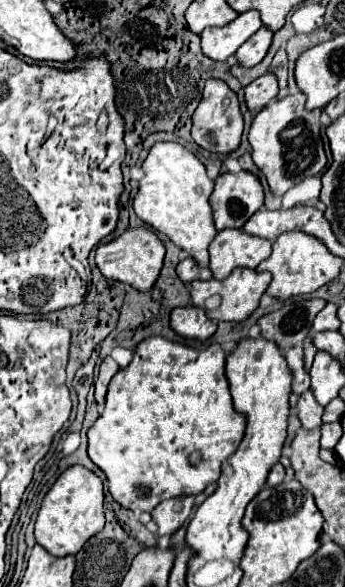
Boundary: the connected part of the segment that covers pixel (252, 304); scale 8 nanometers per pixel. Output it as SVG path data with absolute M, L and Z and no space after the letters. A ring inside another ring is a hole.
M236 267L230 277L226 277L224 281L218 279L210 279L210 281L192 281L190 283L190 297L192 297L192 305L200 307L206 311L206 317L210 317L212 321L244 321L260 303L262 293L268 289L270 285L270 273L262 271L258 273L256 269L246 269L246 267ZM212 297L218 297L218 307L210 309L208 301Z

